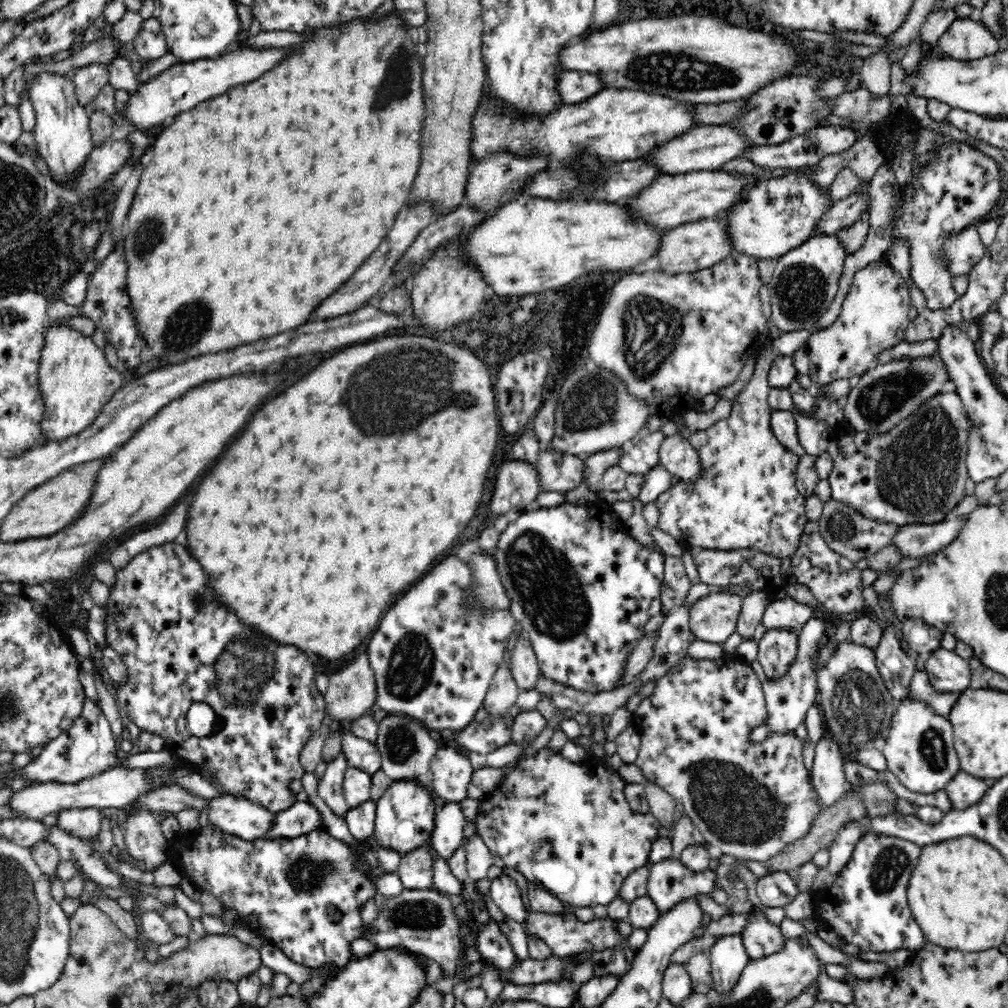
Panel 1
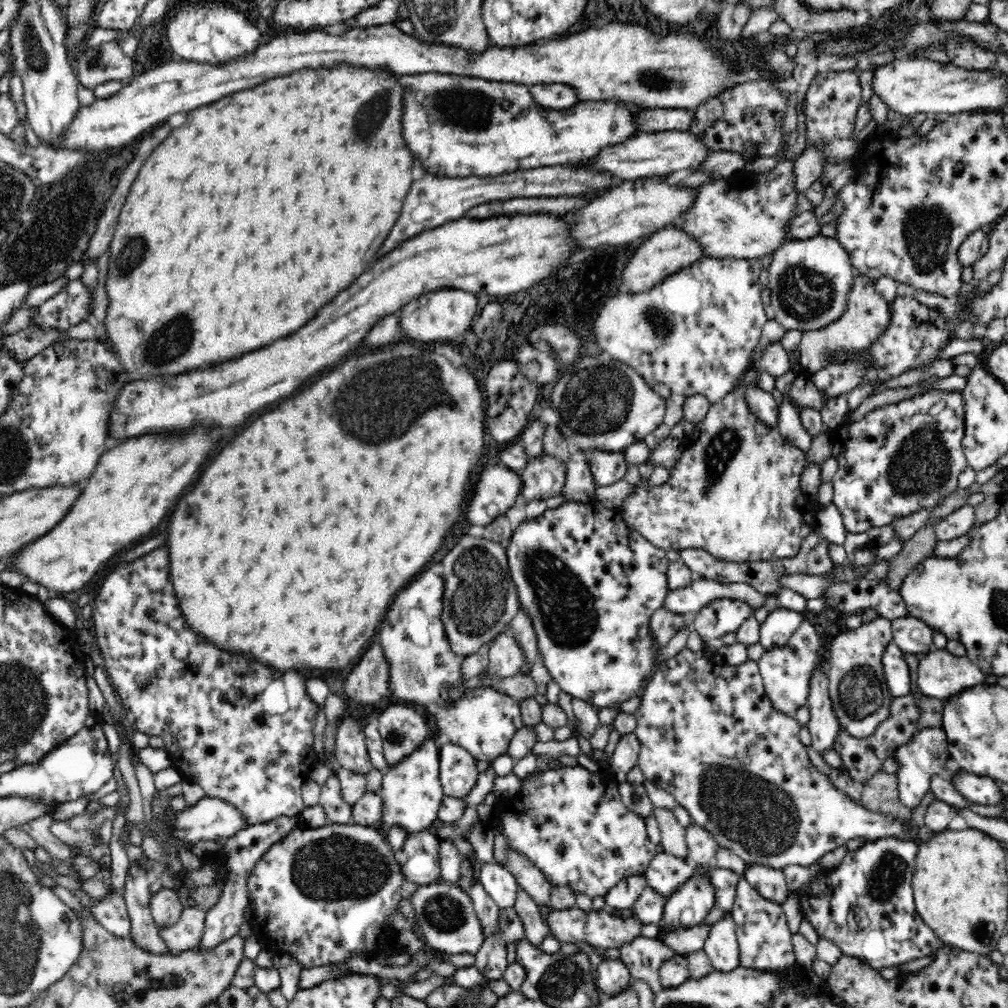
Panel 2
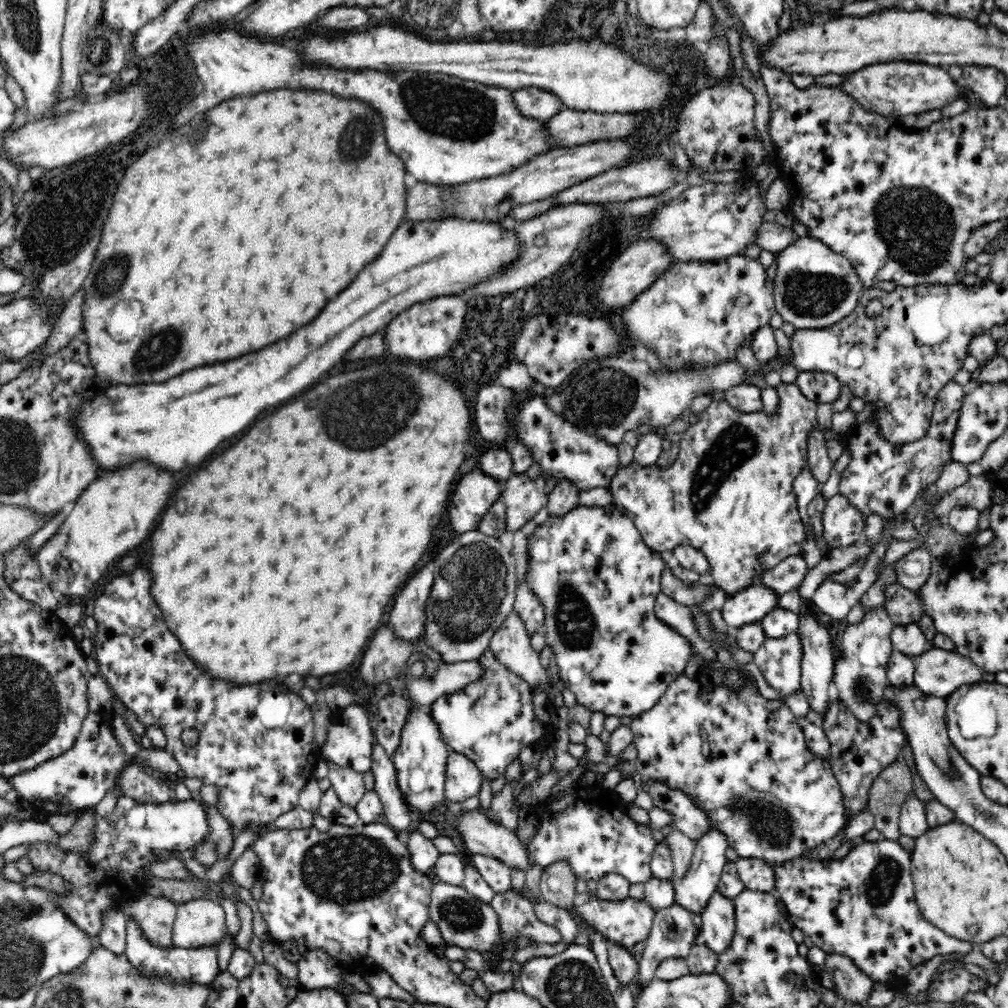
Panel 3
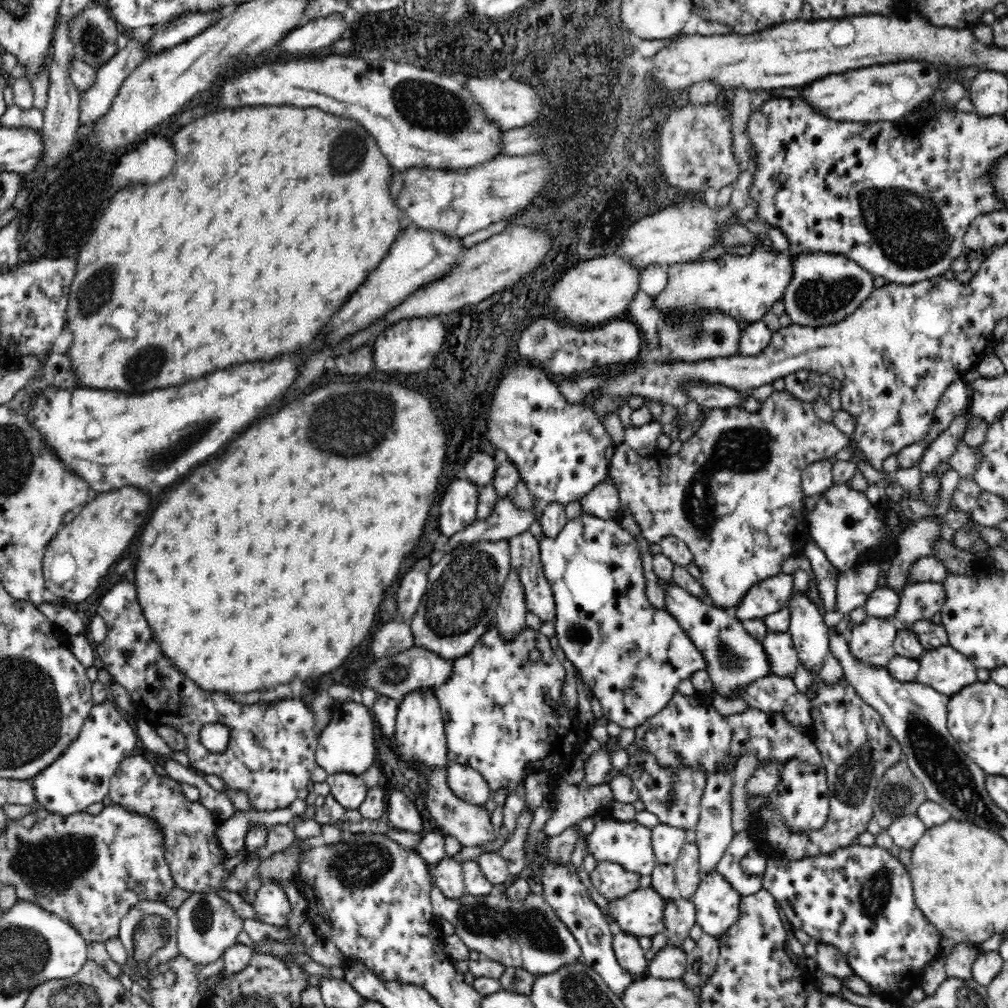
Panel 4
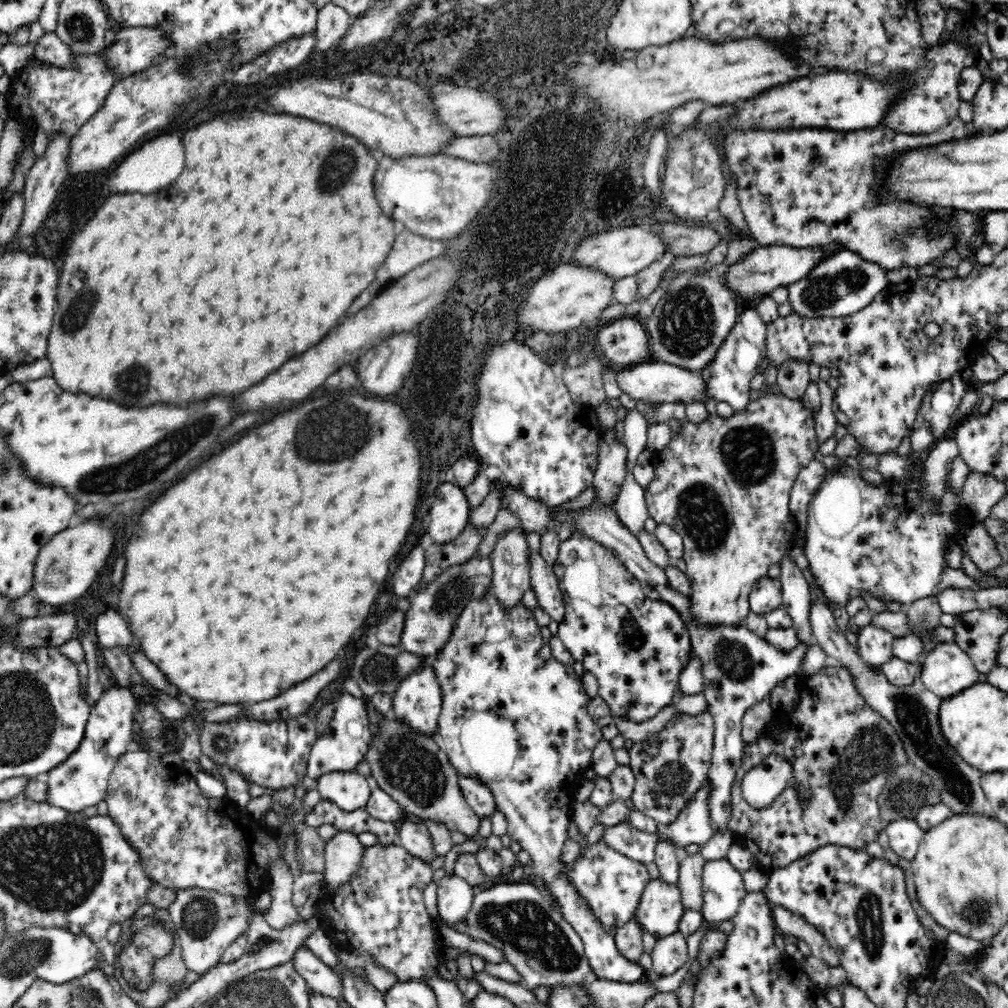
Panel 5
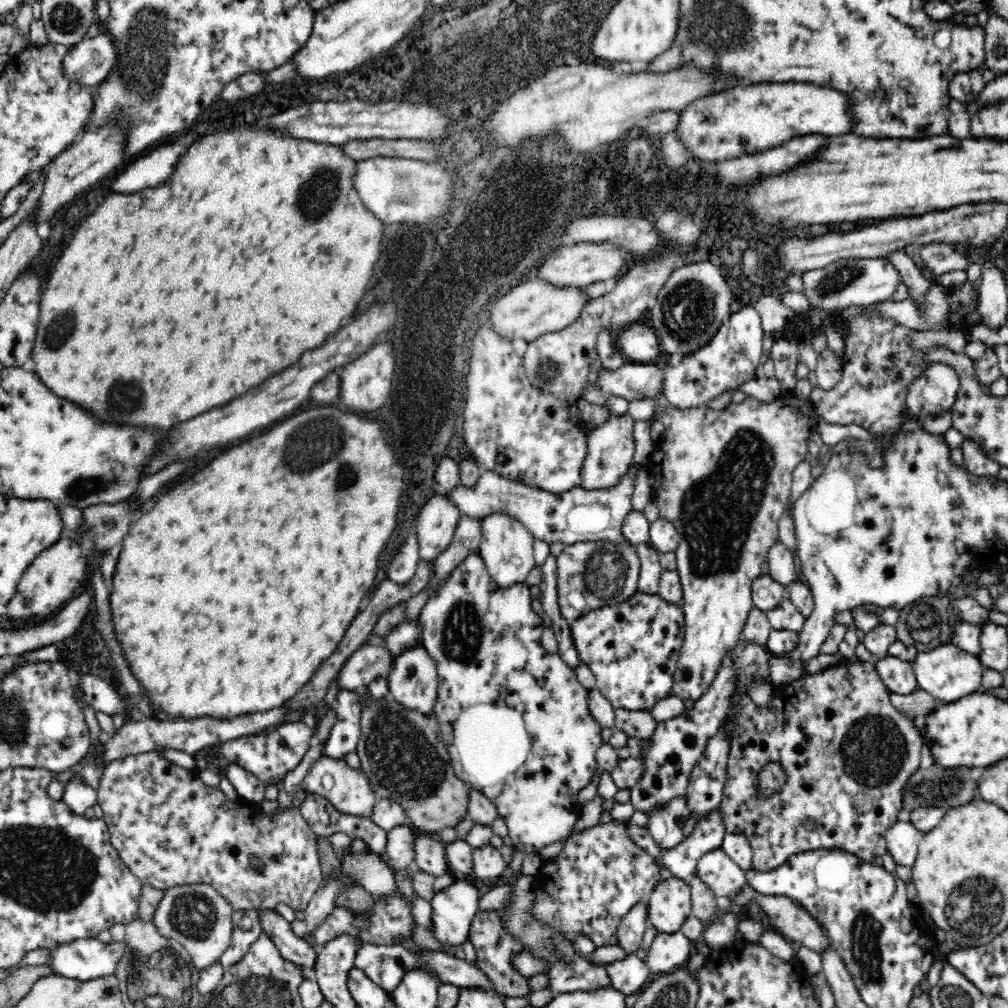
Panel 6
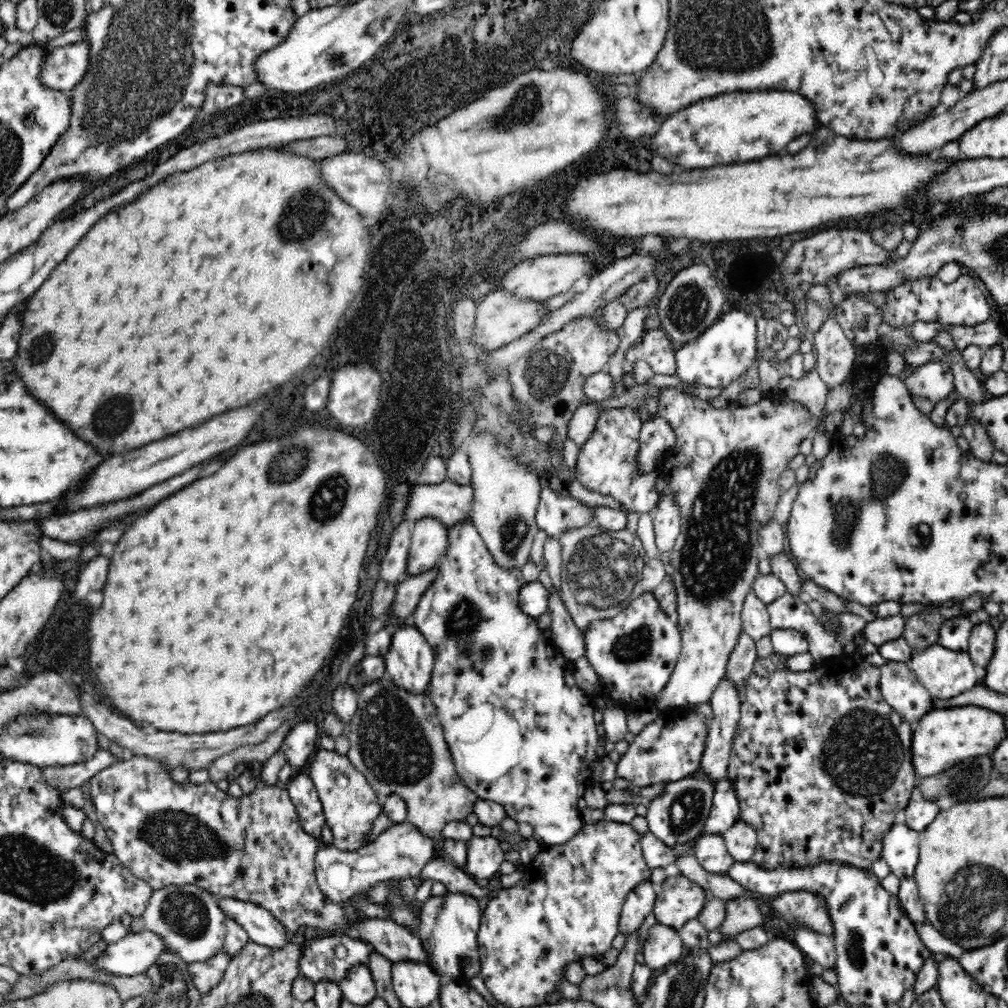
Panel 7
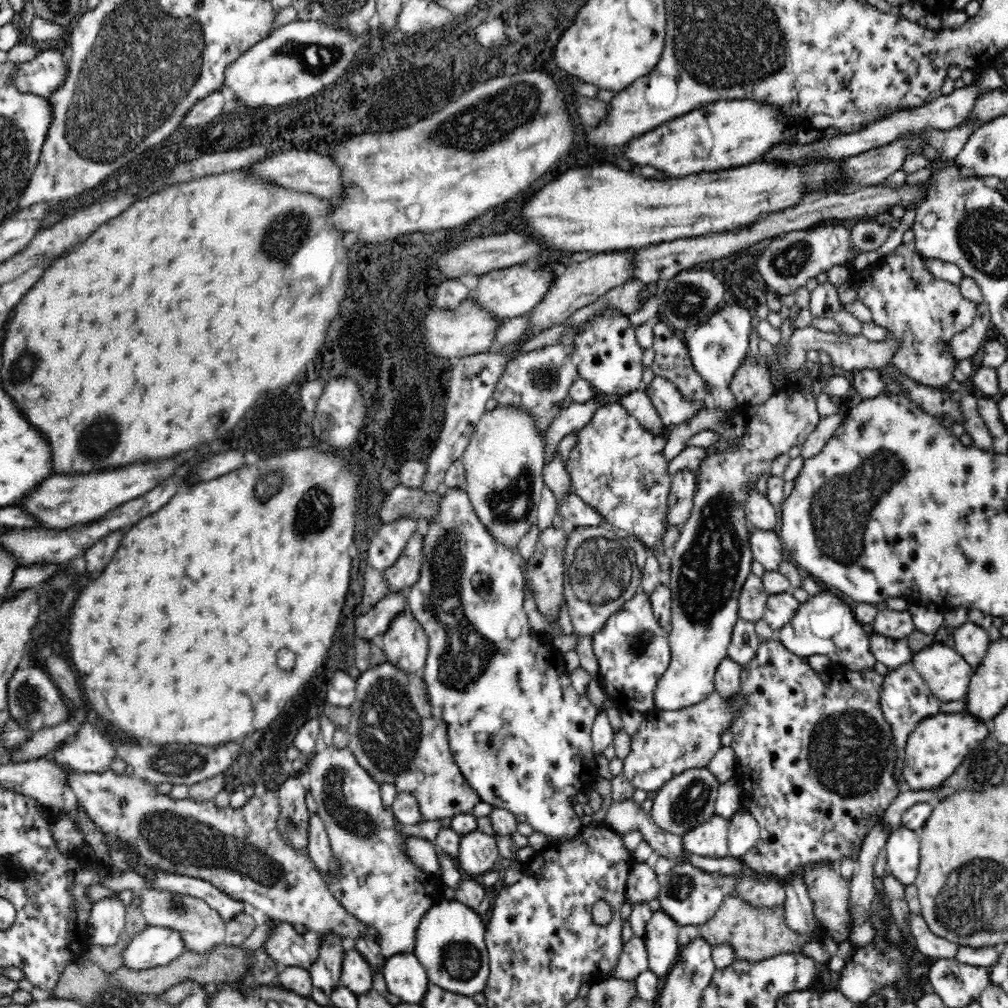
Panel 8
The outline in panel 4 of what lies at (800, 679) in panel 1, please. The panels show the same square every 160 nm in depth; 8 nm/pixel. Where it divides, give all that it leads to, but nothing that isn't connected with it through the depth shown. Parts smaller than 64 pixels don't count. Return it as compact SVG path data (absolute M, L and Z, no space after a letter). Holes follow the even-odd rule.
M769 632L763 641L763 649L769 656L773 674L794 676L799 656L789 632Z

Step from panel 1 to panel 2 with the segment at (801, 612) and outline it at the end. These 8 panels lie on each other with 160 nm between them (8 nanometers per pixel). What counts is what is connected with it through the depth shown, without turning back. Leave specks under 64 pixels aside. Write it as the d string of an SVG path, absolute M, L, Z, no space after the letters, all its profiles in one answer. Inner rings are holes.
M709 578L693 579L684 588L666 592L664 606L676 614L696 615L709 602L718 599L743 600L753 608L760 608L766 602L766 595L760 594L746 583L722 584Z

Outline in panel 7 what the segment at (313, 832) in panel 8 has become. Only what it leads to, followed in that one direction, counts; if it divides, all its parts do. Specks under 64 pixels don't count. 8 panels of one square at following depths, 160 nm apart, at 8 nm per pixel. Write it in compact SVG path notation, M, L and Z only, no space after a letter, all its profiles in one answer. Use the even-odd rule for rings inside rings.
M408 822L394 823L379 834L372 843L354 852L344 853L332 842L324 843L320 840L314 858L315 877L319 889L328 900L346 901L354 894L388 878L420 878L426 863L436 858L440 844L438 838L426 836Z

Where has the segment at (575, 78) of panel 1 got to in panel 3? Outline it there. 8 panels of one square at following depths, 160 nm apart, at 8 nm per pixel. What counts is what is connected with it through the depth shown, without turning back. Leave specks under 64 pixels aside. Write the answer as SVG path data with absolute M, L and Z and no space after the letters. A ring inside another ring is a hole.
M522 88L512 91L512 101L520 115L530 120L547 121L560 111L558 96L540 88Z

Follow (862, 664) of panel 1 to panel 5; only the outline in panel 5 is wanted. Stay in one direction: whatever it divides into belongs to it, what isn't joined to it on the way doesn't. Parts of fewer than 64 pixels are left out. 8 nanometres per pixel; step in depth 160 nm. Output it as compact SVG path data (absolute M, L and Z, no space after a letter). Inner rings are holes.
M867 625L862 627L862 631L858 634L858 650L860 656L866 663L879 667L880 664L888 662L894 653L892 645L895 637L880 628Z

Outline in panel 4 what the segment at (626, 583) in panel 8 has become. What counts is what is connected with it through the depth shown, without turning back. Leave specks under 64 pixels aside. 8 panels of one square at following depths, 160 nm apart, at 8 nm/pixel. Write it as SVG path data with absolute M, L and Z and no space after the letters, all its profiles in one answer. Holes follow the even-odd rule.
M523 533L508 539L508 542L511 555L511 566L518 571L518 576L521 577L525 590L527 609L530 610L530 612L535 612L541 622L554 622L557 615L556 603L552 587L544 575L544 565L542 565L542 559L540 559L538 540L536 540L532 534Z

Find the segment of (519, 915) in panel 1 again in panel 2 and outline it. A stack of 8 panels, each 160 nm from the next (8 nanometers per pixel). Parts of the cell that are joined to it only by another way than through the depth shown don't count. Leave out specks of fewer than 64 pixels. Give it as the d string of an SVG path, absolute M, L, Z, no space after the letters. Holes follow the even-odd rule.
M494 858L490 862L482 862L479 881L500 908L514 906L519 884L504 865L496 862Z

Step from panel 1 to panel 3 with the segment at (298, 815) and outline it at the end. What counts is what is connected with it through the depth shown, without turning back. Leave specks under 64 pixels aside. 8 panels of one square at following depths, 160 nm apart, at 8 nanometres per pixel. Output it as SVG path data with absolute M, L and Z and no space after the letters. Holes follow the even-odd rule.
M136 921L127 922L126 959L141 976L145 978L172 978L177 984L202 984L209 985L219 973L216 947L202 947L197 949L176 949L175 947L156 947L140 933Z

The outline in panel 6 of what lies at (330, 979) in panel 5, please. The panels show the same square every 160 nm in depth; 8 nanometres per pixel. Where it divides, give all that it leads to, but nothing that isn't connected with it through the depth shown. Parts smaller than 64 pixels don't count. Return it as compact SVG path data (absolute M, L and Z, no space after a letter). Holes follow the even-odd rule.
M264 908L258 909L258 923L261 934L266 933L274 941L282 958L302 966L306 978L311 977L317 953L304 939L294 934L294 924L284 919L276 909Z

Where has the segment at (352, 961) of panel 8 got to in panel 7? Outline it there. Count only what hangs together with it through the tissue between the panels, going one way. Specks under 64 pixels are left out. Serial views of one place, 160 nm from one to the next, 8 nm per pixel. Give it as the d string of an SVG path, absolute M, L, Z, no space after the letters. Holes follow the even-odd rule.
M364 962L354 964L339 983L343 998L364 1007L377 996L377 989L372 973Z

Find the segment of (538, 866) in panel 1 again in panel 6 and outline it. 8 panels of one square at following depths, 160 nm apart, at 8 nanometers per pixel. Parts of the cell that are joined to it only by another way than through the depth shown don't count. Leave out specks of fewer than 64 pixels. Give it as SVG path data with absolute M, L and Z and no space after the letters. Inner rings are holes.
M716 806L714 810L710 810L706 816L702 816L700 820L698 820L694 832L684 840L684 842L681 842L678 846L674 846L674 848L660 848L647 827L639 827L629 822L627 827L631 840L640 848L643 848L650 856L654 857L658 864L673 871L674 877L678 877L688 884L698 878L698 860L700 860L704 854L713 851L714 848L720 848L723 843L723 838L728 834L728 832L726 832L723 814L719 806Z

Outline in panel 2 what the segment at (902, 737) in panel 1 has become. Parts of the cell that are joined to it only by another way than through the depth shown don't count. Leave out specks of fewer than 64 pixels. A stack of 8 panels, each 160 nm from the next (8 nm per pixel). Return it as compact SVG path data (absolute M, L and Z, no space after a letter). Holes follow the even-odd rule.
M941 727L926 728L920 731L917 735L913 735L910 741L899 746L893 757L898 760L900 770L898 770L898 790L899 800L908 807L911 811L920 806L922 798L928 790L930 790L930 777L936 775L942 776L943 765L946 758L949 758L949 751L947 750L946 733Z

